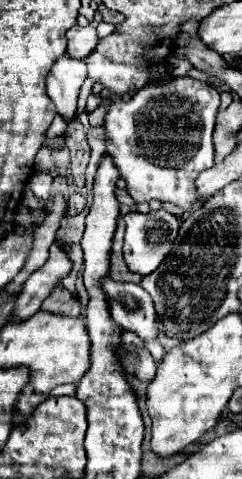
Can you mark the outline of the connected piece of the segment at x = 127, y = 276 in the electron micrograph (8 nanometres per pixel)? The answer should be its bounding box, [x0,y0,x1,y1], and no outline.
[111,218,143,284]

